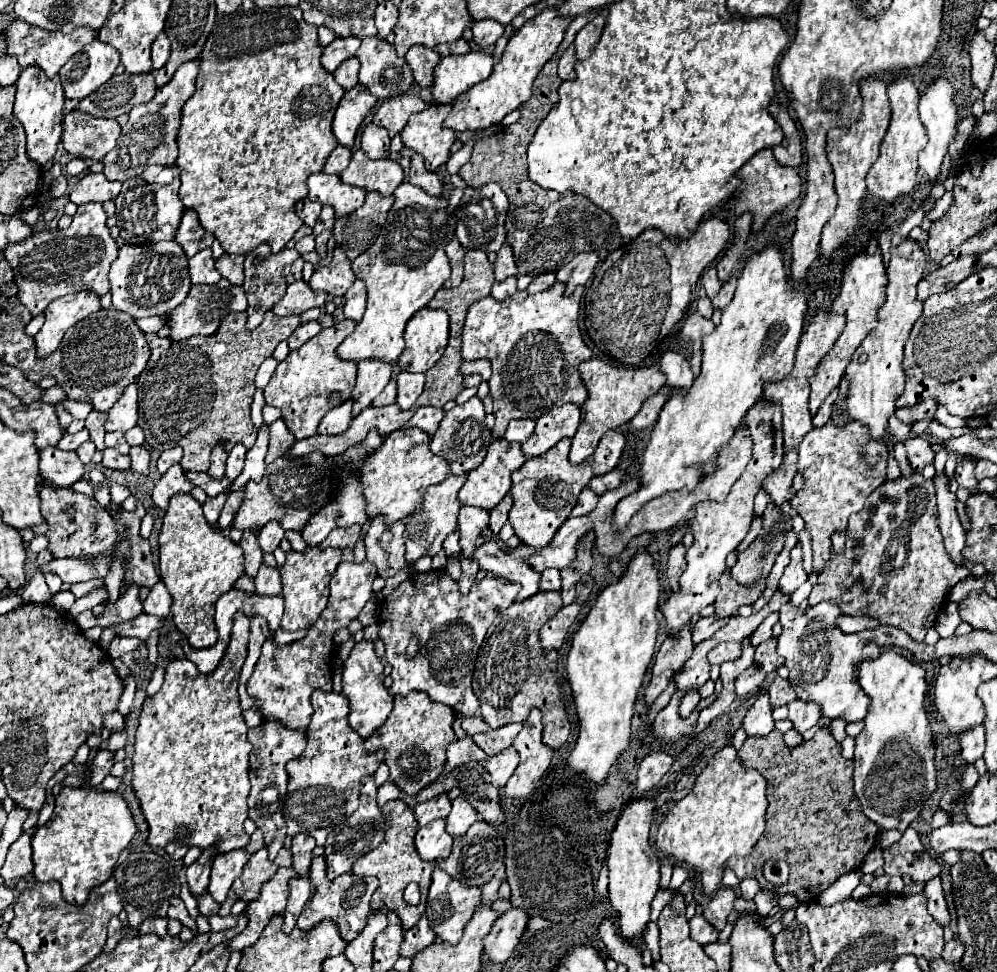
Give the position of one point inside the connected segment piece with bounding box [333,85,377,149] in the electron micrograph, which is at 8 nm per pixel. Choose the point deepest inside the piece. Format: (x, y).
(356, 103)

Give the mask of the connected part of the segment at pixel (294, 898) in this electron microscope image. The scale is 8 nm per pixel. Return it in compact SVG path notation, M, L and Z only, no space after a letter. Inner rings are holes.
M299 877L299 879L291 879L289 881L289 899L287 899L287 907L283 911L285 923L283 923L283 933L291 933L297 925L297 919L305 907L305 903L311 897L311 883L307 877Z

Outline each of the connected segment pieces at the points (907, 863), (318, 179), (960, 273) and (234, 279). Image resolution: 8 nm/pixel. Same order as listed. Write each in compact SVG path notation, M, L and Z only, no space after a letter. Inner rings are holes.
M913 827L903 837L883 851L887 875L909 875L915 883L925 883L941 873L941 865L925 851L921 839Z
M315 173L307 179L309 199L317 203L327 203L335 209L335 217L343 217L353 213L365 203L365 189L345 185L339 175Z
M979 253L963 255L963 257L955 259L951 265L939 267L937 271L923 277L919 287L917 287L919 289L919 299L925 301L929 295L945 293L945 291L953 289L955 285L959 285L967 275L971 275L975 271L975 261L977 259L979 259Z
M225 253L215 261L215 269L231 285L243 285L243 261L245 261L243 255L227 255Z

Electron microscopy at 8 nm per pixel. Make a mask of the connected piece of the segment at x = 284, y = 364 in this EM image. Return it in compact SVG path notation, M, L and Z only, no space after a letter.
M351 319L339 321L329 329L323 329L317 337L313 337L303 347L287 355L287 359L279 363L273 379L265 387L267 405L279 407L283 411L283 421L289 427L289 431L295 435L295 439L307 439L315 435L323 415L329 409L351 399L351 389L355 387L355 377L357 377L357 365L353 361L339 359L335 349L353 329L355 323Z

